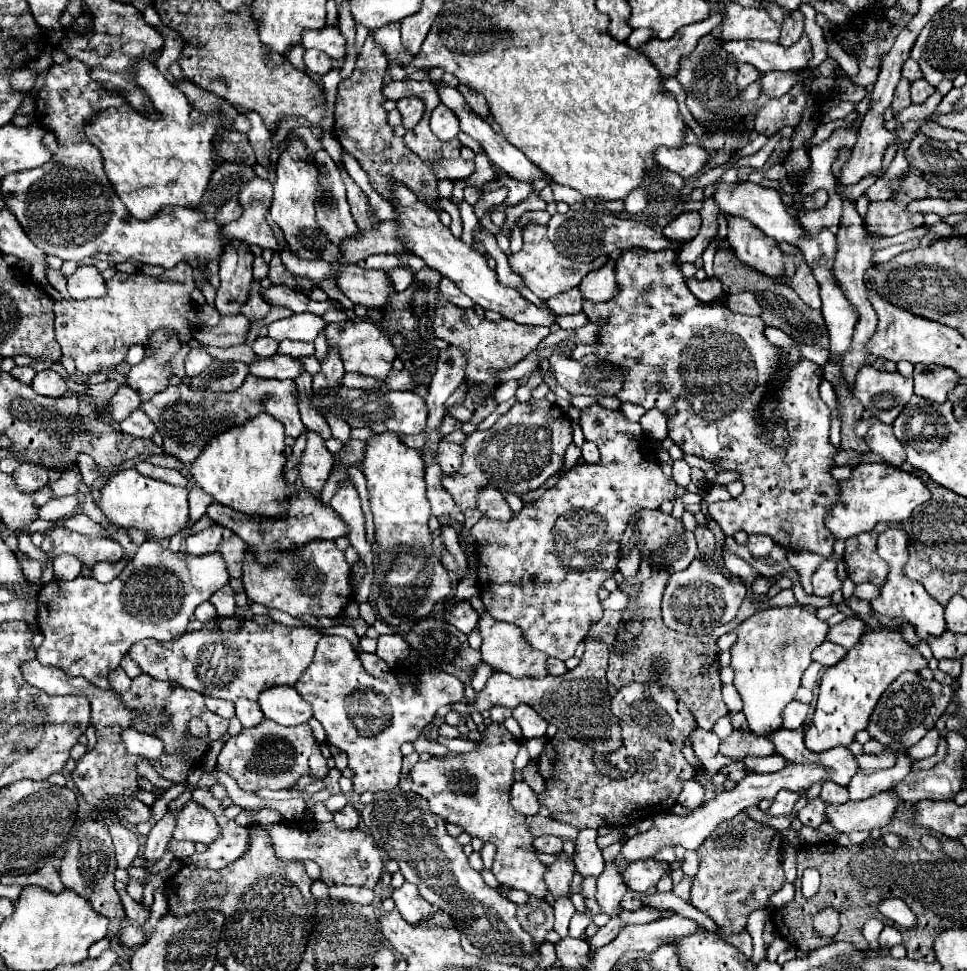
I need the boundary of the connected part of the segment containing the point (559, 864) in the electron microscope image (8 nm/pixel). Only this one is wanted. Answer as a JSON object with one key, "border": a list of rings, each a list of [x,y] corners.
{"border":[[[564,852],[558,854],[558,860],[548,866],[548,872],[546,872],[546,886],[550,890],[550,894],[554,896],[554,900],[558,898],[570,898],[570,882],[572,882],[572,876],[574,876],[574,862],[566,858]]]}

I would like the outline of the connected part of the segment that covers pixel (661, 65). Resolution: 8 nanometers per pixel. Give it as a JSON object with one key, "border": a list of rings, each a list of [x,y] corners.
{"border":[[[714,12],[704,22],[682,26],[682,30],[678,30],[678,34],[674,34],[670,40],[660,40],[660,38],[650,40],[646,46],[640,48],[640,52],[652,60],[652,64],[658,68],[662,78],[676,76],[680,58],[688,56],[694,50],[696,42],[704,34],[710,34],[712,30],[716,30],[720,22],[722,22],[722,14]]]}

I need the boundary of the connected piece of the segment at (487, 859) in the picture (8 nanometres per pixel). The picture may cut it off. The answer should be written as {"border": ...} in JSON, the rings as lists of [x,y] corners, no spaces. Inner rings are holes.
{"border":[[[486,842],[480,851],[484,868],[490,870],[492,868],[494,857],[496,854],[496,846],[490,842]]]}

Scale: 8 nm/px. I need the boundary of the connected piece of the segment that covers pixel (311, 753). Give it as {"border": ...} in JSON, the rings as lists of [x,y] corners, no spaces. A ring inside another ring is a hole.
{"border":[[[264,720],[258,726],[250,730],[242,730],[238,736],[232,736],[224,744],[216,766],[218,770],[230,774],[242,790],[250,790],[250,792],[258,788],[282,790],[294,786],[300,776],[310,774],[312,778],[324,778],[328,774],[326,758],[322,756],[320,744],[316,742],[312,728],[308,724],[284,728],[272,720]],[[262,750],[264,754],[260,754]]]}

